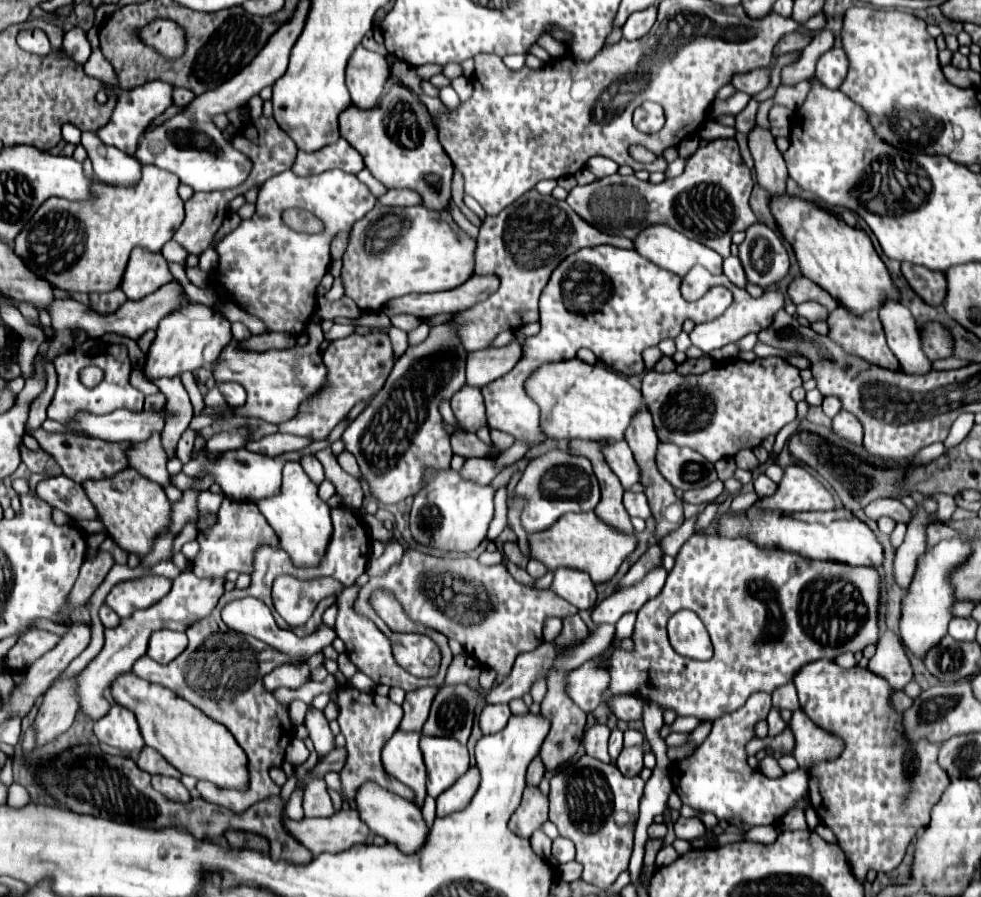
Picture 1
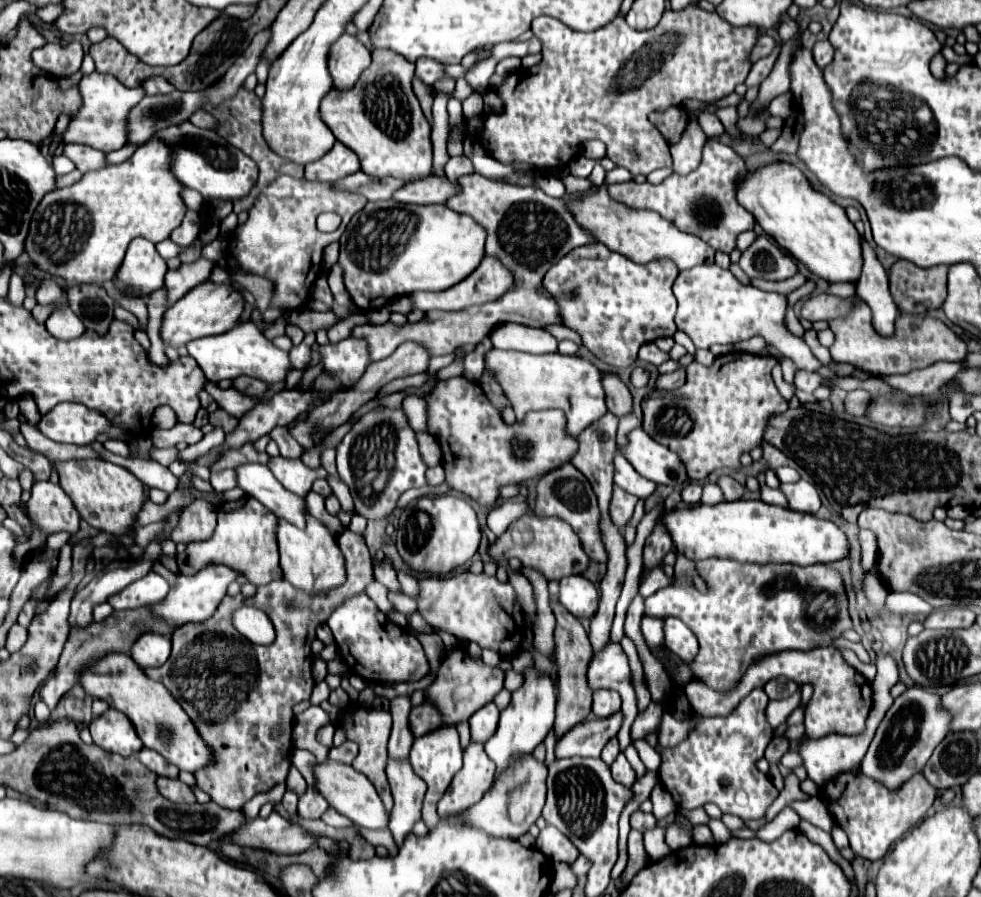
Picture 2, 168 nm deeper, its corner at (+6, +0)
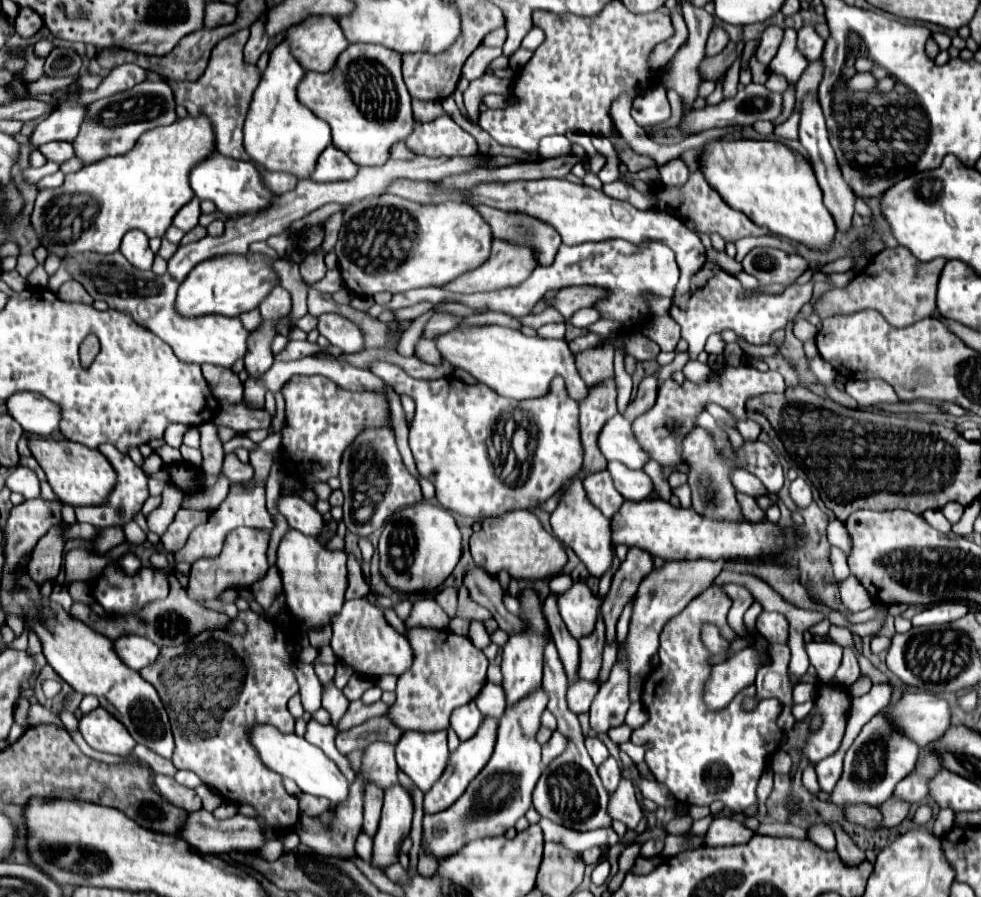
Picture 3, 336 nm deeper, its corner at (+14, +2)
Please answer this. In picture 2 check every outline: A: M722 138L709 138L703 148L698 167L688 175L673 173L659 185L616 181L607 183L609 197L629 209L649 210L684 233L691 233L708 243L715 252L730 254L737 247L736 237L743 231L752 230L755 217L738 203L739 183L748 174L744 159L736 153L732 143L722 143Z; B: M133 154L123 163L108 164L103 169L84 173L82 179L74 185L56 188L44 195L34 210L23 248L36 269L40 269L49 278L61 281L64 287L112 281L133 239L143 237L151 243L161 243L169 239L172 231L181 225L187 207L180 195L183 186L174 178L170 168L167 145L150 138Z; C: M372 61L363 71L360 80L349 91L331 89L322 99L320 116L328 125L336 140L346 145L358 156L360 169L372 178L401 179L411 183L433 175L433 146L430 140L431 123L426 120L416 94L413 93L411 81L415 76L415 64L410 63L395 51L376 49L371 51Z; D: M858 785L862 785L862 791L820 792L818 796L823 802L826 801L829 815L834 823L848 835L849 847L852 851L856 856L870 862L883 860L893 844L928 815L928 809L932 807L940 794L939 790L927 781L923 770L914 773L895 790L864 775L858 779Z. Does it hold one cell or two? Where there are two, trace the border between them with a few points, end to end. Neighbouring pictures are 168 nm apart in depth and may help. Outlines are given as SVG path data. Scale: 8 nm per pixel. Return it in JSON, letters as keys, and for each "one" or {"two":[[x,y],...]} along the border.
{"A":"one","B":"one","C":"one","D":"one"}

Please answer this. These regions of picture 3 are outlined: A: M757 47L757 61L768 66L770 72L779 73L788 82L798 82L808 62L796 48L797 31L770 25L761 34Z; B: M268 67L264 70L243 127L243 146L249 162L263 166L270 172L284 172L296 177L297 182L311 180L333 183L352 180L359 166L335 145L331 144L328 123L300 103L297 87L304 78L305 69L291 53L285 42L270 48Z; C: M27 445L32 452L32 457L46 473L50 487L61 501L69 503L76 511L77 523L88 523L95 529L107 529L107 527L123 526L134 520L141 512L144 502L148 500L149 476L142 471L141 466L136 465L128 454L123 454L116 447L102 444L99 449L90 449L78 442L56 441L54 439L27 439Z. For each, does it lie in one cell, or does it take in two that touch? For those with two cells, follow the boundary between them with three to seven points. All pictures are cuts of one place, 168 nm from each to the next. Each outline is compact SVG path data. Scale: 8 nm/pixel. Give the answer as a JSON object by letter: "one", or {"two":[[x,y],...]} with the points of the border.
{"A":{"two":[[784,29],[779,47],[768,65]]},"B":{"two":[[330,143],[319,154],[310,176],[311,179]]},"C":{"two":[[99,449],[116,474],[113,487],[101,503],[77,505],[74,507]]}}

